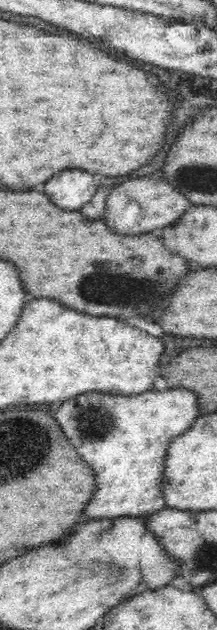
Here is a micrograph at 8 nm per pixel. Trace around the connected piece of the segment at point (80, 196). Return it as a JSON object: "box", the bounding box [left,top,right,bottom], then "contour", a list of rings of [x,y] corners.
{"box":[46,170,96,210],"contour":[[[64,170],[46,184],[46,194],[62,210],[80,210],[96,194],[94,176],[84,170]]]}

